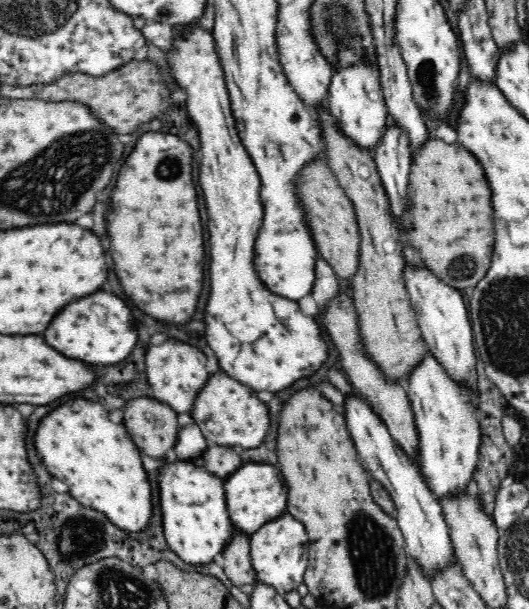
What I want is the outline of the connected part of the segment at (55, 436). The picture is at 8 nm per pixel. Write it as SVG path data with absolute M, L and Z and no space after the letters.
M72 400L72 402L66 402L64 406L56 408L38 428L36 448L40 450L42 460L48 466L48 470L52 472L52 476L62 480L68 486L68 492L80 504L86 504L86 506L106 515L112 524L128 534L142 532L150 526L152 516L154 516L152 498L155 496L156 490L150 485L148 475L142 468L140 452L138 452L136 444L132 442L132 438L128 436L126 428L114 424L108 418L108 412L100 404L90 402L90 400L88 402L86 400Z

